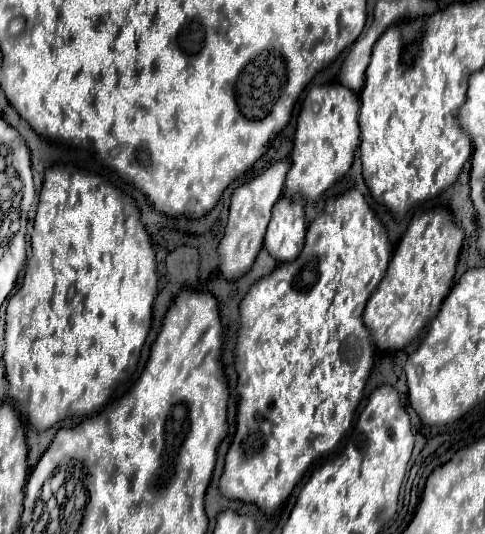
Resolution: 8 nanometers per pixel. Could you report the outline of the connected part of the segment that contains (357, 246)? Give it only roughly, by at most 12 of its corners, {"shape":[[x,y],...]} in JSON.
{"shape":[[362,193],[240,303],[218,491],[284,505],[348,433],[392,245]]}

